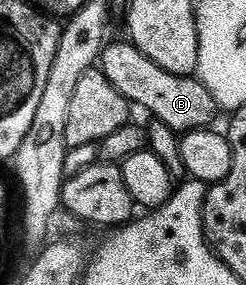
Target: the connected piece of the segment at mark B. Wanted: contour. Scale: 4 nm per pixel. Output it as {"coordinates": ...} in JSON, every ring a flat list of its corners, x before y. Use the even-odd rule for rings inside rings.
{"coordinates":[[128,40,111,42,101,47,99,68,126,102,134,107,142,106,147,113,153,114,149,116,178,132,199,130,212,123,209,121,219,113,219,107,200,78,159,68,155,60,143,56,143,52]]}

